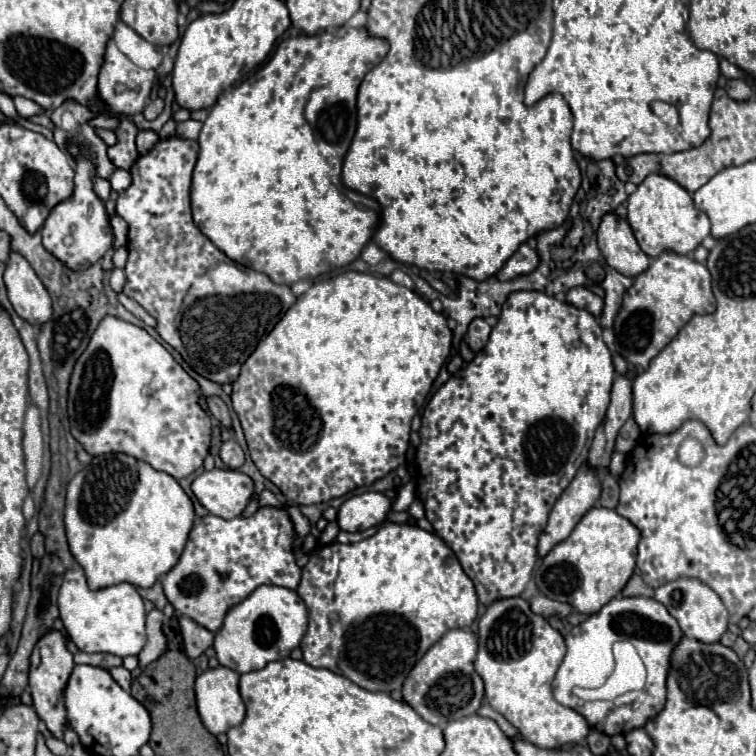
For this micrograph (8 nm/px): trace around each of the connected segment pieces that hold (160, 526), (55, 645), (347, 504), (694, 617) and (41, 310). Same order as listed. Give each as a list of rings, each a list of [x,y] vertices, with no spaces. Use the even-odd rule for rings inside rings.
[[[129,454],[95,456],[67,486],[69,550],[83,566],[91,590],[119,582],[151,588],[179,560],[193,520],[193,502],[179,482]]]
[[[59,630],[47,632],[39,642],[35,644],[35,650],[31,652],[31,666],[29,666],[29,690],[33,696],[33,706],[39,718],[45,722],[49,732],[55,738],[63,738],[67,730],[67,718],[65,718],[65,704],[63,704],[63,688],[67,684],[67,678],[73,670],[73,656],[67,650],[67,644],[63,640],[63,634]]]
[[[363,492],[347,498],[337,510],[337,524],[345,532],[367,530],[385,520],[391,500],[381,492]]]
[[[677,578],[673,582],[667,582],[655,590],[655,600],[661,602],[669,614],[679,622],[685,636],[695,638],[699,642],[719,642],[723,632],[727,630],[729,612],[723,606],[721,598],[703,582],[697,578]]]
[[[15,250],[11,252],[11,258],[5,264],[3,282],[7,288],[9,302],[23,320],[39,326],[51,318],[53,310],[49,292],[41,284],[31,264]]]

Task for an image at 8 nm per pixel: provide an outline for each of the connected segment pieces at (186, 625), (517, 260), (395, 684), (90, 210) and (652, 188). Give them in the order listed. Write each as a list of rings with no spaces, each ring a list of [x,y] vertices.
[[[181,616],[179,618],[179,628],[181,628],[185,652],[191,660],[201,656],[209,646],[213,646],[213,634],[207,628],[199,626],[195,620],[191,620],[187,616]]]
[[[521,244],[521,248],[497,272],[497,278],[499,280],[511,280],[511,278],[529,274],[531,270],[537,268],[537,264],[539,264],[539,258],[537,258],[535,248],[531,248],[529,244]]]
[[[385,520],[379,530],[355,544],[327,544],[323,546],[319,552],[311,554],[307,564],[301,570],[301,584],[297,588],[297,594],[303,598],[307,612],[309,612],[309,630],[301,640],[301,650],[303,650],[303,660],[309,666],[315,668],[327,668],[327,670],[335,670],[335,674],[343,674],[345,678],[351,678],[351,682],[355,682],[357,686],[365,688],[365,690],[379,690],[379,692],[391,692],[391,690],[401,690],[401,684],[405,680],[405,676],[411,672],[411,668],[415,666],[415,662],[451,628],[467,628],[471,626],[471,622],[477,616],[477,592],[475,586],[471,582],[471,578],[463,572],[463,568],[459,566],[459,558],[455,558],[455,552],[437,536],[431,532],[425,532],[419,526],[411,526],[411,524],[395,524]]]
[[[71,146],[69,152],[77,156],[75,194],[73,194],[73,198],[57,204],[51,210],[45,226],[41,228],[41,236],[43,236],[45,250],[49,254],[55,254],[55,258],[59,258],[59,262],[63,262],[65,266],[71,266],[71,270],[85,270],[89,264],[95,264],[97,260],[101,260],[103,254],[111,248],[113,230],[111,230],[103,200],[99,200],[99,196],[93,192],[91,172],[95,166],[91,164],[91,160],[79,156],[77,146]]]
[[[649,174],[629,196],[627,222],[633,228],[639,248],[649,258],[657,258],[667,250],[673,250],[677,254],[691,254],[711,232],[711,222],[707,214],[695,210],[691,194],[663,174]]]

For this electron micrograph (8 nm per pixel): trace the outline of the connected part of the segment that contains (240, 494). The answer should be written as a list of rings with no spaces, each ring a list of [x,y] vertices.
[[[213,468],[195,480],[191,490],[211,514],[219,518],[235,518],[241,516],[245,506],[251,502],[255,484],[241,470]]]

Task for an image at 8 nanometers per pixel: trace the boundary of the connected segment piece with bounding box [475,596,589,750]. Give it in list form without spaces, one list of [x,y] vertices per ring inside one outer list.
[[[517,596],[517,598],[499,598],[487,606],[487,612],[479,620],[479,652],[475,660],[475,670],[485,682],[485,696],[493,710],[503,714],[531,744],[539,748],[559,748],[563,744],[577,744],[587,738],[589,724],[587,720],[577,714],[573,708],[559,704],[553,698],[551,682],[553,676],[563,662],[565,656],[565,640],[559,630],[551,628],[551,624],[531,610],[531,604]]]

